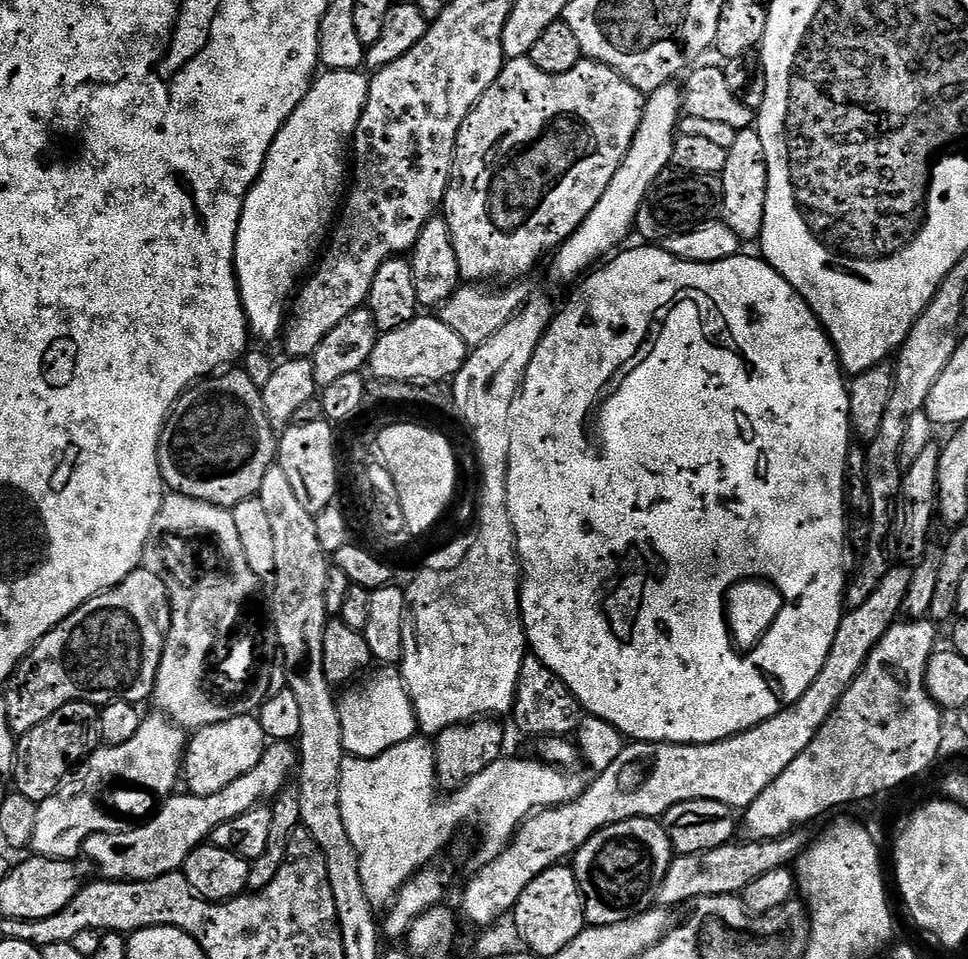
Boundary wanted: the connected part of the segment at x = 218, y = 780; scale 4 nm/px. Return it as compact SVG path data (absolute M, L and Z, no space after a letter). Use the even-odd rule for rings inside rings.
M255 715L230 718L229 721L193 731L184 750L182 780L188 784L188 792L193 796L218 794L226 790L230 782L242 778L246 770L254 770L265 747L266 737Z

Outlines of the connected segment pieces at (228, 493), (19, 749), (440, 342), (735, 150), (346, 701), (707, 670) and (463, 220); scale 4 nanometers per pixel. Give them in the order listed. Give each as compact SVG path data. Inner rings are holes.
M236 366L231 370L221 371L219 374L213 375L211 378L201 379L192 385L187 392L180 395L180 401L172 407L172 412L168 416L168 421L164 424L164 429L160 435L158 442L158 466L160 467L160 477L165 485L173 493L188 495L195 500L212 503L216 507L222 507L231 510L234 506L238 506L238 502L246 502L252 496L260 495L260 487L262 486L262 478L266 478L266 470L270 470L278 460L278 432L270 426L270 418L266 418L266 406L264 405L264 394L262 388L254 384L243 367Z
M84 700L62 706L46 722L38 722L34 730L23 733L16 741L16 764L12 767L15 791L35 804L53 796L70 773L101 747L100 708Z
M420 314L416 319L410 321L406 326L402 326L393 332L383 333L377 339L372 357L368 359L367 367L372 368L372 376L377 380L415 380L417 382L448 382L459 372L460 367L468 361L469 347L446 322L442 322L439 315Z
M755 127L737 131L734 146L728 148L728 157L724 171L719 175L722 182L722 219L741 242L759 241L762 222L766 214L766 194L768 193L768 167L766 150L762 150L762 138Z
M384 666L367 678L343 689L339 697L342 742L349 757L369 760L417 735L416 711L412 696L399 671ZM372 676L372 677L371 677ZM364 680L364 681L363 681ZM361 683L361 684L360 684Z
M663 246L640 247L644 248L632 248L629 252L617 251L607 263L600 266L605 268L597 267L583 281L584 288L578 289L569 298L568 305L553 315L552 325L540 339L540 345L534 350L534 358L524 372L524 383L520 386L514 405L508 455L508 509L516 527L516 553L520 555L523 580L520 585L520 617L524 619L524 634L528 638L531 655L537 656L543 664L550 666L550 670L554 670L554 674L558 674L558 678L562 678L562 682L570 686L581 709L587 715L610 722L610 726L614 726L621 736L632 742L713 744L750 730L774 718L783 708L796 704L798 698L802 698L802 694L810 690L822 666L826 666L830 646L834 646L834 634L838 634L840 619L846 611L846 589L850 583L848 560L844 557L844 548L849 547L846 523L846 477L850 451L848 443L853 443L854 440L848 384L846 373L840 367L840 359L836 357L836 346L828 337L828 331L822 327L814 310L810 310L802 294L798 294L794 286L790 286L790 282L786 282L786 278L778 274L778 270L768 265L767 260L759 255L756 257L741 254L726 258L722 262L703 264L679 260Z
M527 58L508 60L498 74L494 86L490 86L490 90L480 96L480 101L474 106L474 110L470 110L466 122L462 122L458 130L456 165L452 167L452 181L448 183L448 193L444 195L442 215L450 226L450 238L454 242L454 254L458 254L461 277L468 282L512 282L517 278L524 278L520 276L526 275L547 252L555 253L564 241L569 240L580 229L590 210L598 206L614 174L618 174L618 166L622 166L638 134L645 99L645 93L639 92L629 80L619 76L610 66L600 64L596 60L585 58L578 66L574 66L574 70L557 76L546 74L546 70L538 70L538 66L534 66L534 62Z

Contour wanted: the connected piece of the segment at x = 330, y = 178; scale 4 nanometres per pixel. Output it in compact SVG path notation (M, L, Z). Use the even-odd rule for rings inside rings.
M324 70L317 75L306 98L302 98L298 110L290 114L290 118L274 138L266 154L260 177L252 183L252 189L244 198L234 250L236 285L240 287L240 301L248 319L249 333L255 339L256 336L260 340L272 340L275 336L277 339L283 333L290 311L290 301L298 285L305 279L306 273L317 263L333 231L334 221L346 196L346 185L350 180L350 149L356 139L362 110L368 101L370 80L362 73L360 70Z

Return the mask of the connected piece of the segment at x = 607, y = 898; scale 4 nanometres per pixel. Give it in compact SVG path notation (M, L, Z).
M639 816L614 826L598 830L577 850L574 871L578 878L580 893L584 899L584 919L591 927L614 926L614 922L626 922L640 912L646 912L657 903L660 887L674 859L668 831L659 819Z

